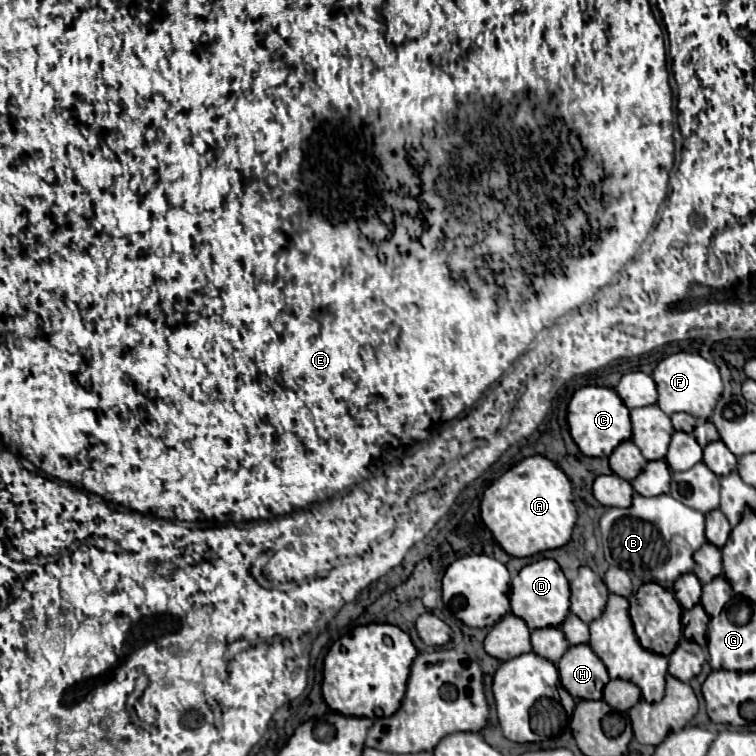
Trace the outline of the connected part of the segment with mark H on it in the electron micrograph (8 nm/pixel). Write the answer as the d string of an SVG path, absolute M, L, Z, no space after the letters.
M576 644L566 650L558 664L562 686L582 700L600 700L606 686L608 672L602 660L592 652L588 644Z

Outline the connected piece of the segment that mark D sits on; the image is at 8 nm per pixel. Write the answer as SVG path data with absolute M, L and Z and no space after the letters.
M544 558L544 560L524 566L512 578L510 586L512 586L512 594L510 594L512 612L518 618L522 618L530 630L560 626L566 620L566 616L570 614L570 586L556 560Z

